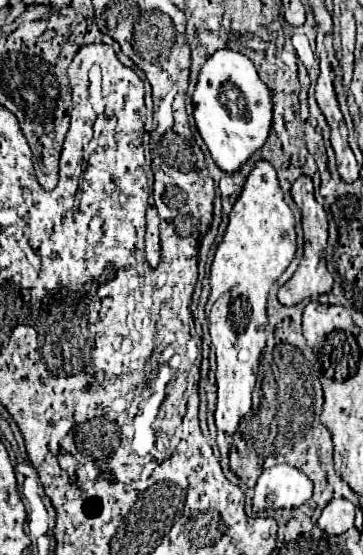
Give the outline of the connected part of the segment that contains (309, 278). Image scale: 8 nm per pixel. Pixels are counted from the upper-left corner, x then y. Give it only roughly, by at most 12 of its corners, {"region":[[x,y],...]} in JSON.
{"region":[[309,176],[291,196],[303,212],[305,254],[277,292],[283,306],[331,292],[327,216]]}

